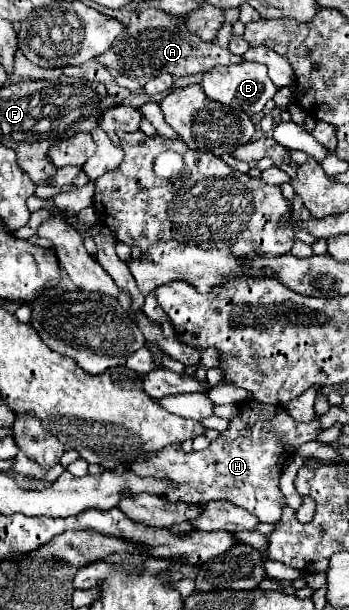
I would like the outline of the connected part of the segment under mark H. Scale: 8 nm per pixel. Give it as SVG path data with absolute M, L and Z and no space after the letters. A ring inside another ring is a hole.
M255 399L243 401L239 409L239 417L235 417L225 433L220 433L207 449L185 455L181 445L165 447L161 453L153 453L147 459L135 461L131 471L137 475L165 477L179 483L179 487L171 487L167 491L167 499L193 503L229 499L231 503L237 503L253 513L259 521L277 523L277 519L281 519L281 511L287 507L287 499L279 489L279 477L285 459L289 459L301 443L315 441L319 423L297 423L283 407L261 405Z

